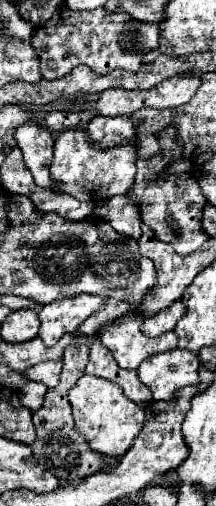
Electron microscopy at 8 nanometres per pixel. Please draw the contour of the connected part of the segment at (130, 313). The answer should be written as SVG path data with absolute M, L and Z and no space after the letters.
M127 310L119 320L99 330L99 340L107 346L121 368L135 370L145 358L177 348L177 334L167 332L157 338L149 338L141 332L139 310Z

